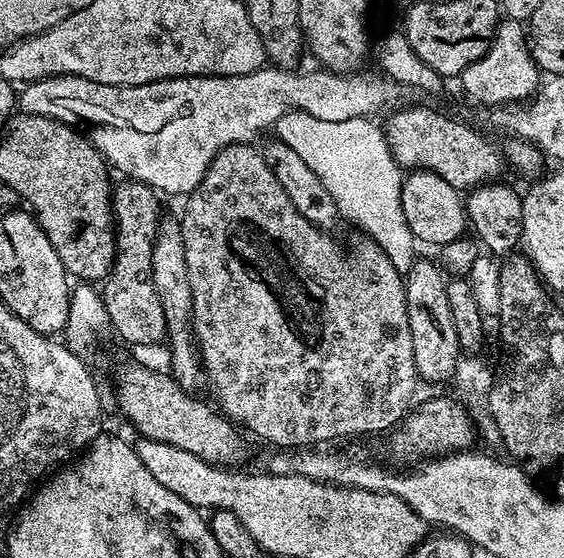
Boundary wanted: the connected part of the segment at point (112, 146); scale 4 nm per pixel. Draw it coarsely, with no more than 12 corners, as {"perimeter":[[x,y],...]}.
{"perimeter":[[379,72],[111,86],[29,82],[18,106],[79,130],[113,171],[193,194],[214,156],[281,116],[387,115]]}

